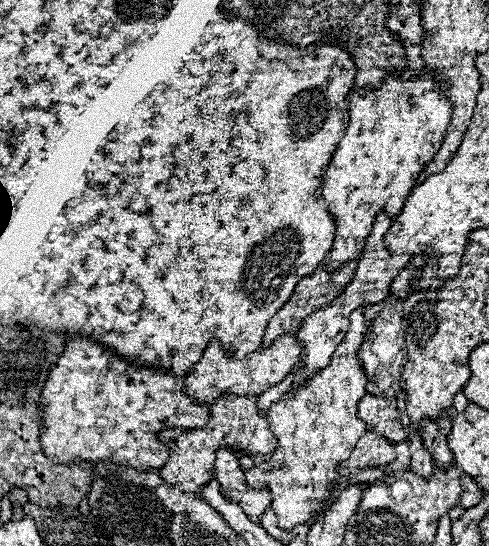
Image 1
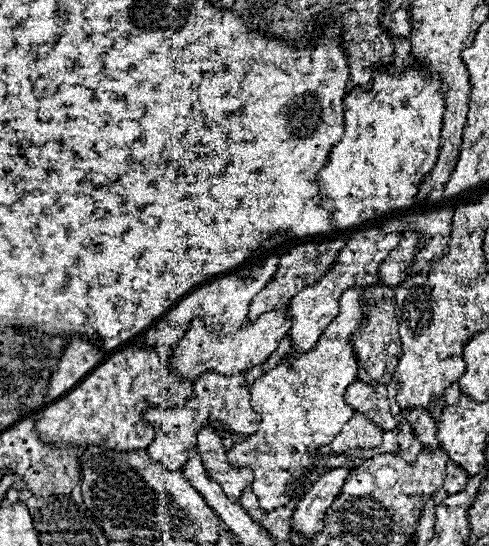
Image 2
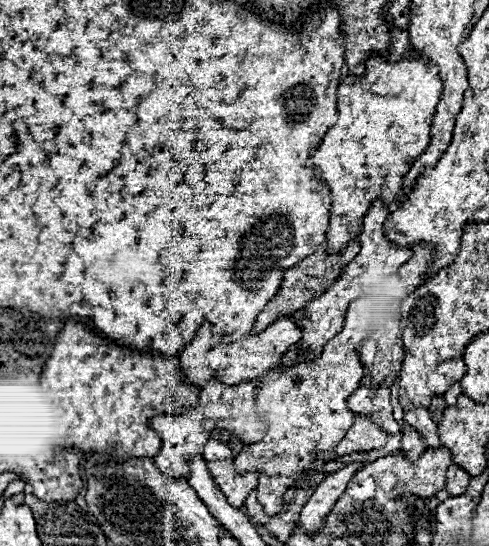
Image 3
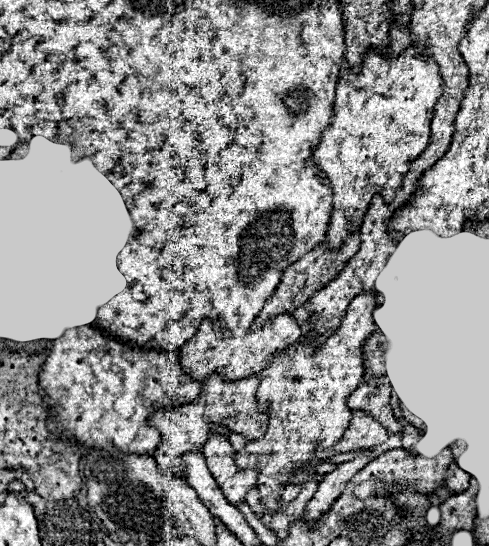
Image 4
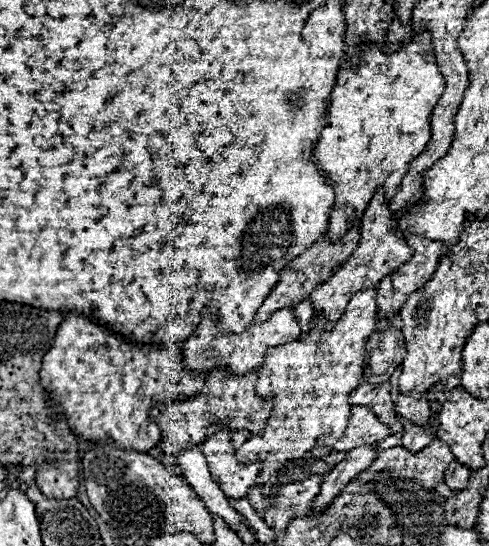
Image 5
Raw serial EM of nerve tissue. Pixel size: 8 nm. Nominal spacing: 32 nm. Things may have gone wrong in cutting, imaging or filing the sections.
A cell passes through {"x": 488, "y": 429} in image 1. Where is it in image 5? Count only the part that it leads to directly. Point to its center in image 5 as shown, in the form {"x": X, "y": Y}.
{"x": 465, "y": 423}

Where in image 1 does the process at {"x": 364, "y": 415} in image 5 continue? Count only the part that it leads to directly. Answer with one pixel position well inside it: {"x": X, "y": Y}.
{"x": 374, "y": 450}

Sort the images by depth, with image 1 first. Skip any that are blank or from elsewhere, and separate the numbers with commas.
1, 2, 3, 4, 5

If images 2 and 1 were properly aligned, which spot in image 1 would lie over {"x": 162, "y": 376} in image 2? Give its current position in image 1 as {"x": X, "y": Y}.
{"x": 178, "y": 394}

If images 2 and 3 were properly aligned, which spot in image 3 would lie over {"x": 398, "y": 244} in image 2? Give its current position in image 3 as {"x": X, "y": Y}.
{"x": 406, "y": 261}

